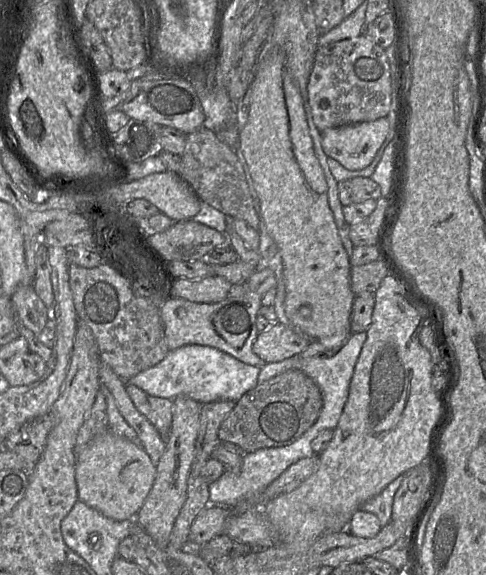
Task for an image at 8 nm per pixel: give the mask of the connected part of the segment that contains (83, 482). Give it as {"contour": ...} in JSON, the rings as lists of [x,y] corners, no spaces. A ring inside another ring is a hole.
{"contour":[[[107,429],[91,440],[76,456],[78,501],[107,518],[116,521],[133,520],[153,485],[155,474],[156,466],[141,445]]]}

